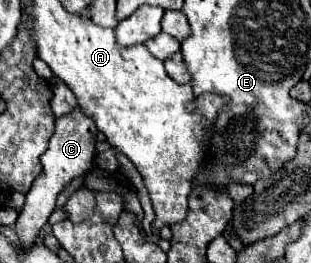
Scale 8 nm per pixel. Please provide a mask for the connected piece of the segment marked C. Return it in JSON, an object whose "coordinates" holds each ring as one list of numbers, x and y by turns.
{"coordinates":[[76,109,76,113,70,113,68,117,62,117,56,123,56,131,50,139,50,147,40,157,42,173,36,177,32,189,28,191,26,203,24,203,24,207,18,215,18,221,16,221,16,231,18,231,18,237,20,237,18,243,22,247,28,247,36,241,40,229,44,227,44,223,48,223,52,211,56,209,56,199,66,189,66,185,72,179,78,179,92,169,94,145,96,145,96,135,94,133,98,133,94,121,90,117,86,117,80,109]]}

